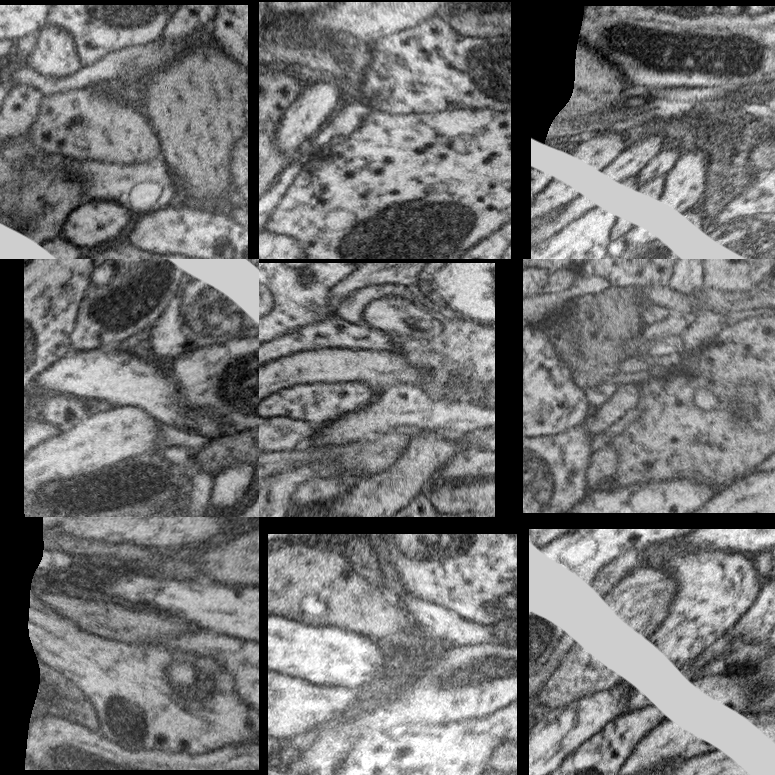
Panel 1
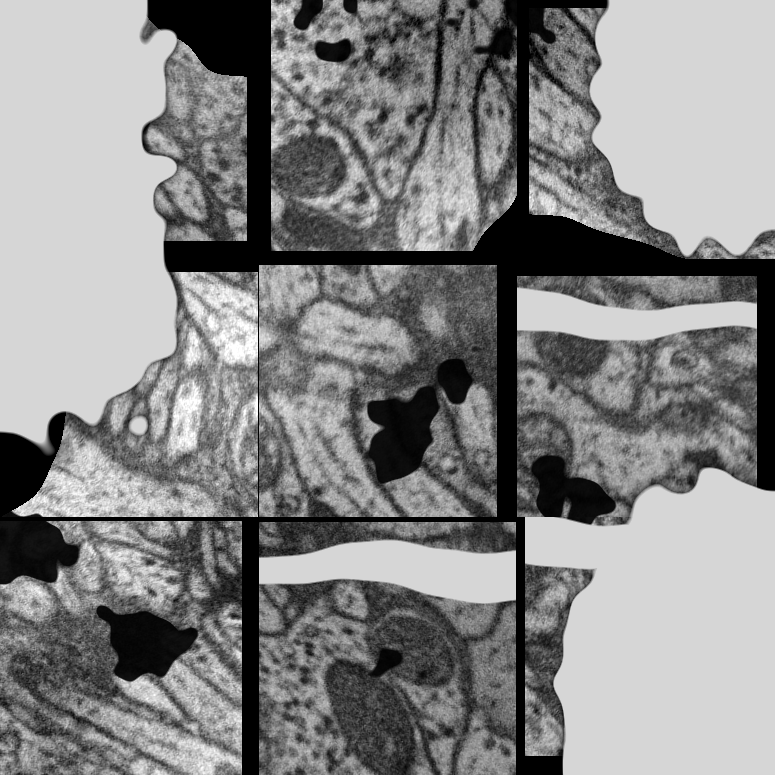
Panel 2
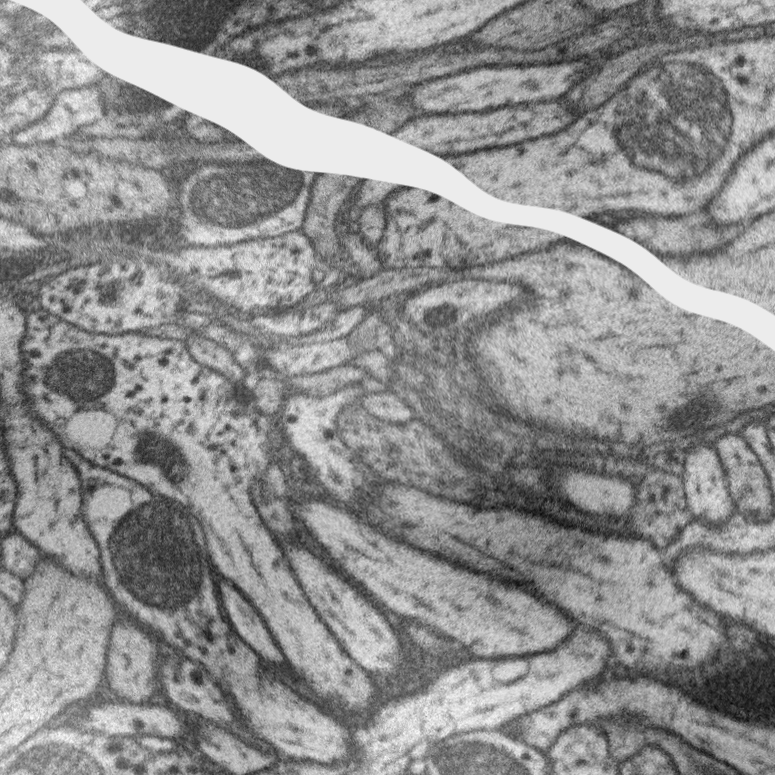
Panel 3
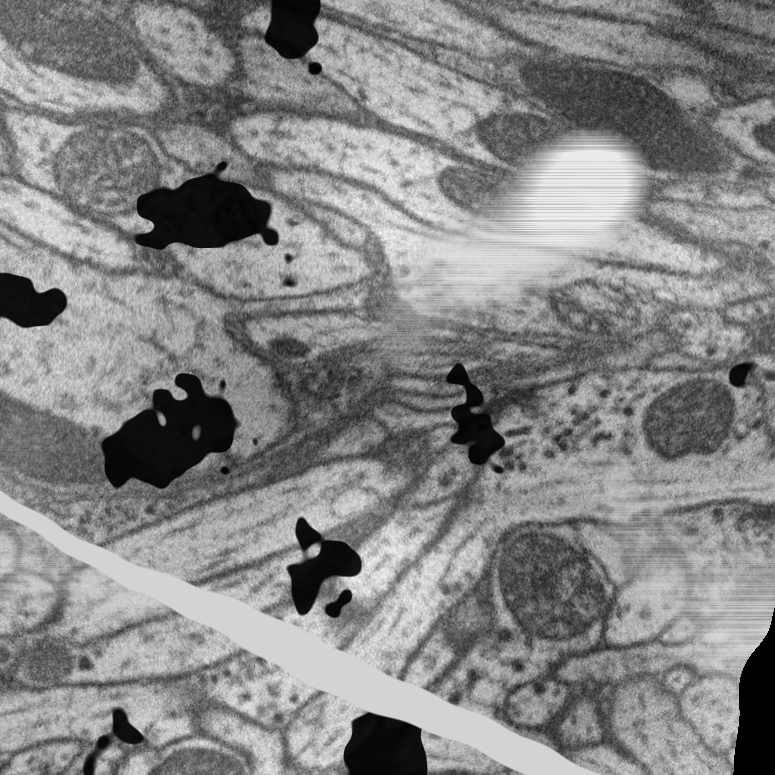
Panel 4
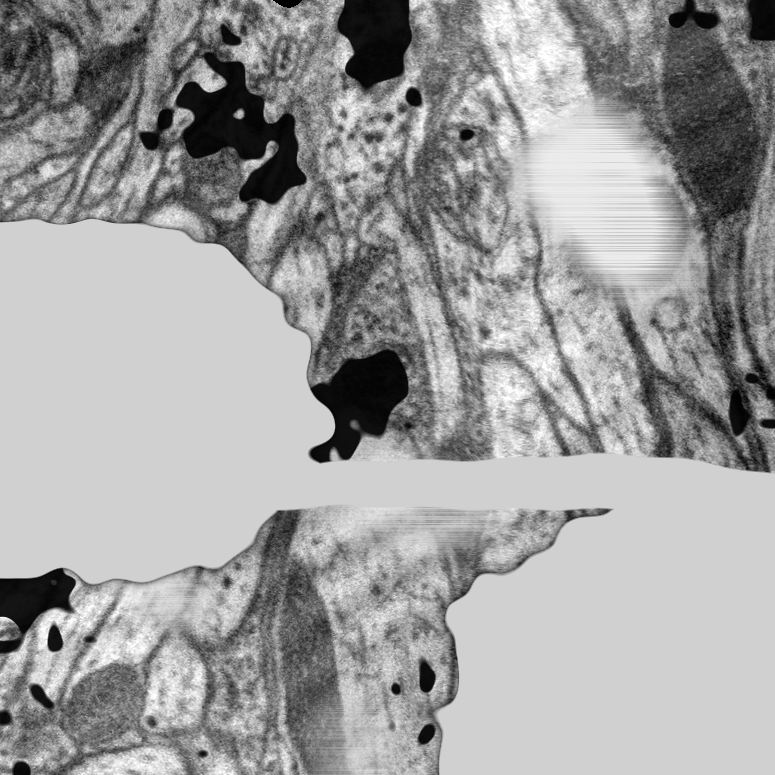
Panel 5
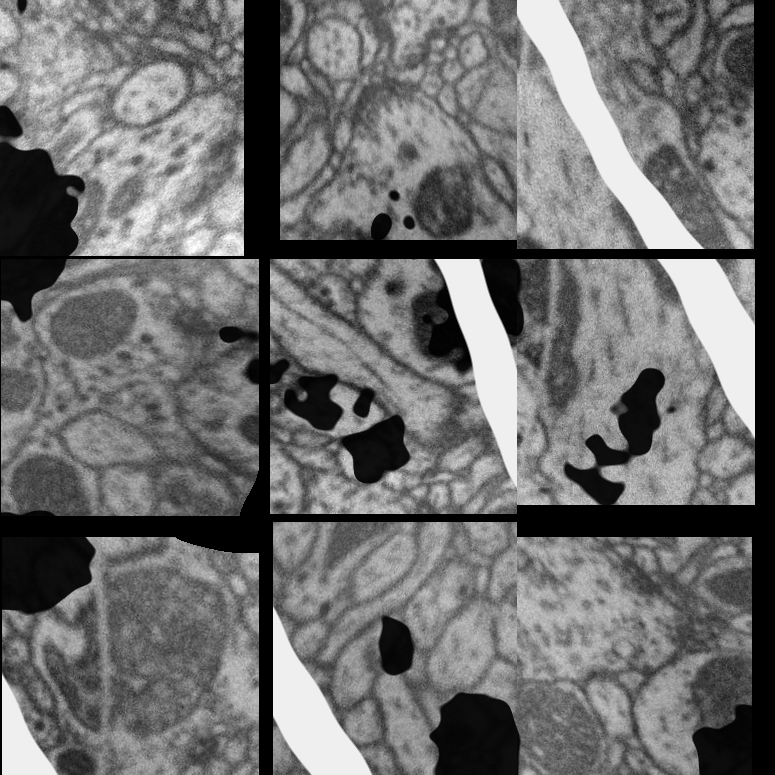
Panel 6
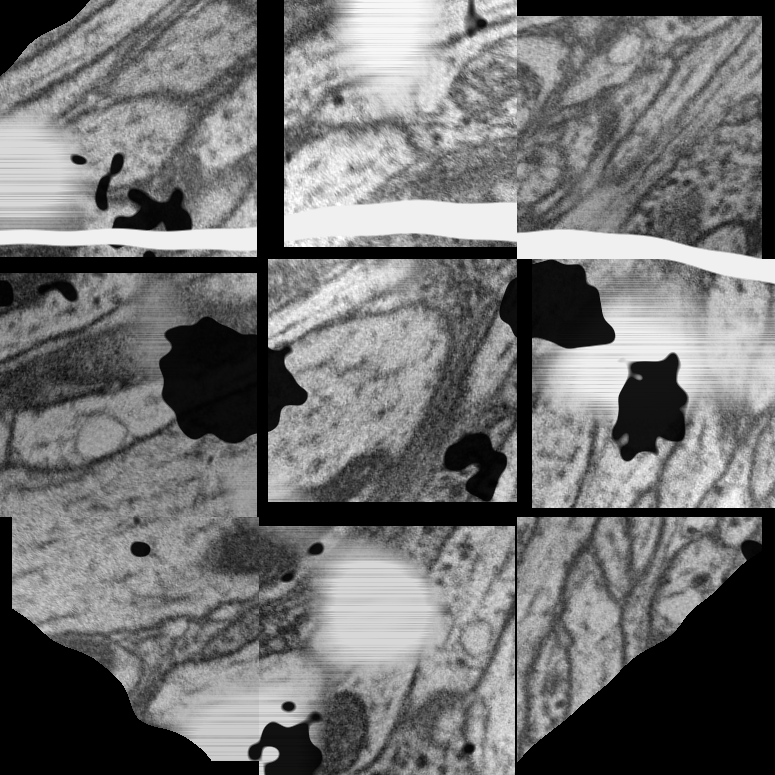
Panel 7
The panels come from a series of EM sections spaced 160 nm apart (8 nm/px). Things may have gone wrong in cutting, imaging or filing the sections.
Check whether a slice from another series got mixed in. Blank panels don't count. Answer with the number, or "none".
6

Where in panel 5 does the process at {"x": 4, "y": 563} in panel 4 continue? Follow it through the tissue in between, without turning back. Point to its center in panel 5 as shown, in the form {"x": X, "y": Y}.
{"x": 160, "y": 772}

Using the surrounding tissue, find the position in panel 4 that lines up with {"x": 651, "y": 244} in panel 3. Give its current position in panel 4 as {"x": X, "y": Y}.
{"x": 128, "y": 268}

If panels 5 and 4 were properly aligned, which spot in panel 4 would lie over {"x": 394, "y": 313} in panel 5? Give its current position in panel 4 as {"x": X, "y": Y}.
{"x": 438, "y": 377}

